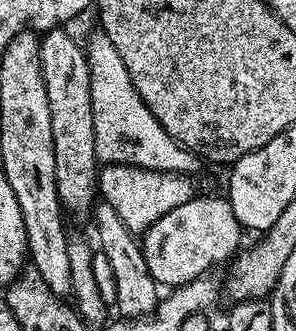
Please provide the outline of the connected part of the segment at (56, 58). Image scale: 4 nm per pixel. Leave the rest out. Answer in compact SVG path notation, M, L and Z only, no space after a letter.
M67 29L47 31L40 39L42 80L46 84L46 100L50 100L50 128L54 128L54 176L58 184L60 204L69 215L84 218L93 213L98 201L98 159L94 148L94 112L90 96L90 68L83 45L80 46L67 34Z

